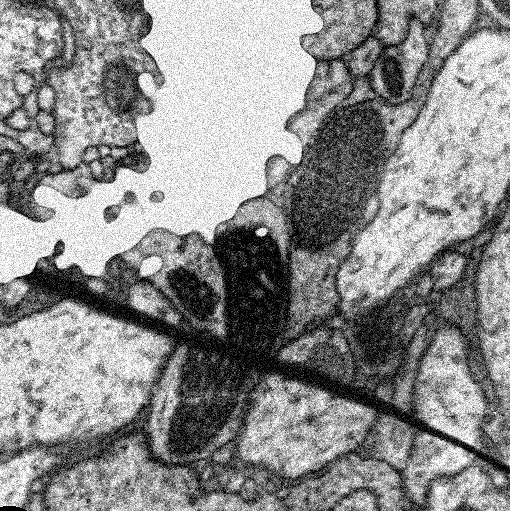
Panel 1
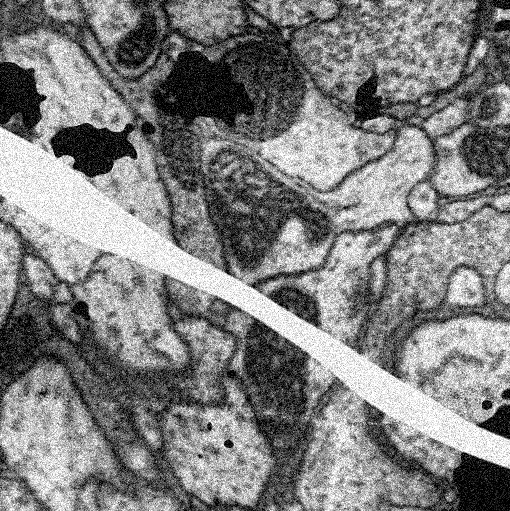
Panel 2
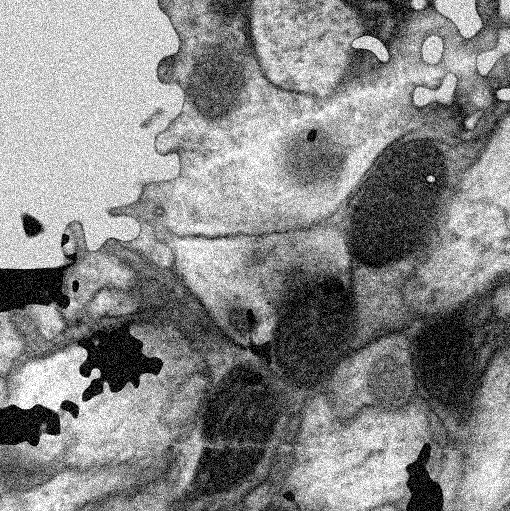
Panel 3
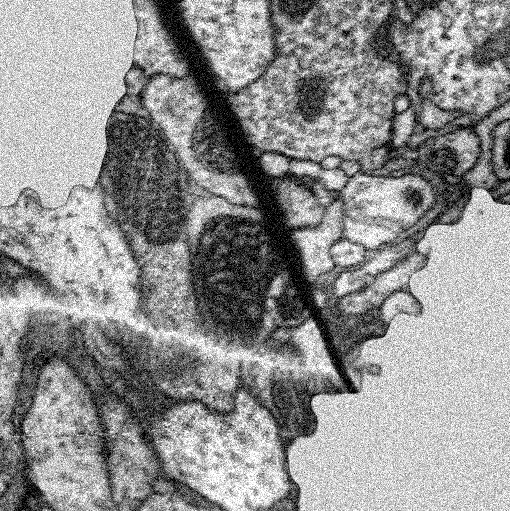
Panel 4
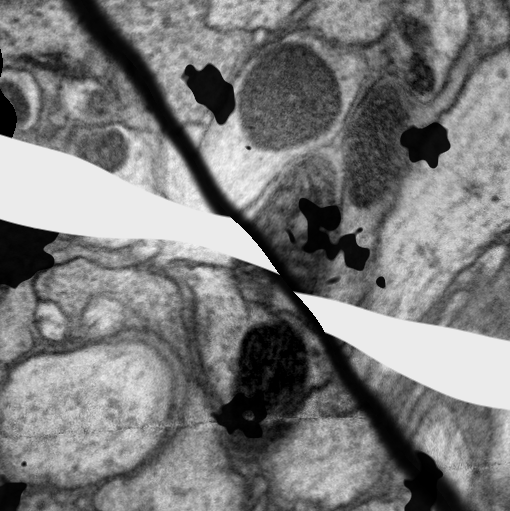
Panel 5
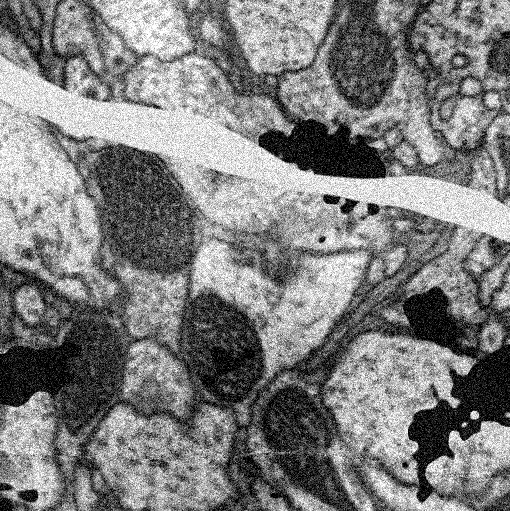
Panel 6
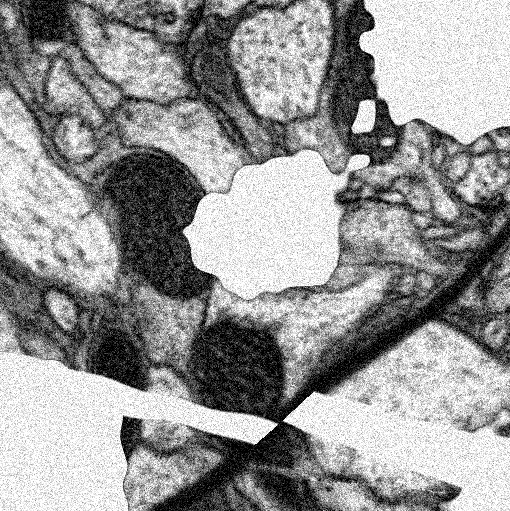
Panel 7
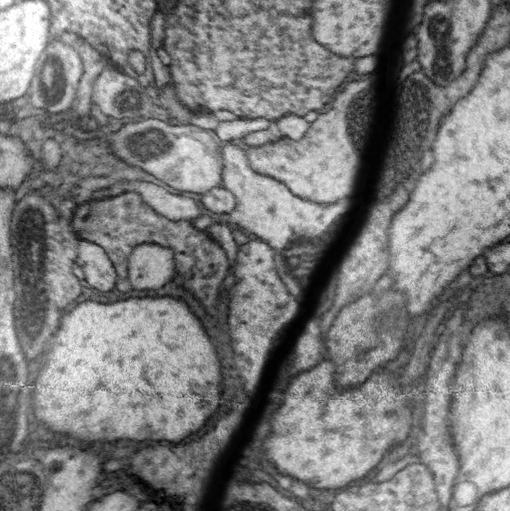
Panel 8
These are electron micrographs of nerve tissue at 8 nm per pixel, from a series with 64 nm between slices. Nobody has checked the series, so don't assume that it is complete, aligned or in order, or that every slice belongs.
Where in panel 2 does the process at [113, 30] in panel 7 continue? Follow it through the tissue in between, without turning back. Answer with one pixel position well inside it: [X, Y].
[202, 5]

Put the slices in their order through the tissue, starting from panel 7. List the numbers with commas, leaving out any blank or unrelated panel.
7, 6, 3, 1, 4, 8, 5, 2

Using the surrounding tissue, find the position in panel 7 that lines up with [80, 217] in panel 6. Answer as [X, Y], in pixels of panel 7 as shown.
[99, 236]

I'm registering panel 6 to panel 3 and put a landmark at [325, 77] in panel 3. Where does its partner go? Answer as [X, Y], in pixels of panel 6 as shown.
[256, 56]

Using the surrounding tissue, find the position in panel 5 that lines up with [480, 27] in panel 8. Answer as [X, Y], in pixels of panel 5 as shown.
[460, 39]

